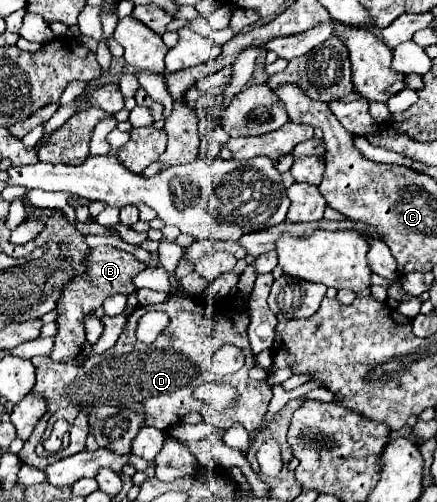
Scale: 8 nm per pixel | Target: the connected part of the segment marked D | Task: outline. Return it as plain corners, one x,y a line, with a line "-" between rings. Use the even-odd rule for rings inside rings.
174,293
164,303
138,307
130,315
128,325
118,337
116,345
100,355
90,355
92,345
84,343
82,353
80,353
80,357
88,355
84,361
78,361
76,357
68,363
56,363
50,357
34,357
32,365
36,369
36,385
32,391
46,399
48,409
38,421
38,425
34,427
32,437
24,443
24,449
18,453
18,457
26,465
32,465
36,469
46,469
52,461
84,451
86,437
88,437
88,413
96,405
118,405
118,407
128,407
132,411
144,413
146,415
144,425
156,427
156,429
168,429
170,425
182,421
182,417
188,415
190,411
202,413
206,423
212,427
228,429
234,423
242,423
248,431
258,429
260,423
264,421
264,413
268,411
272,391
266,385
266,381
248,381
248,375
246,375
254,367
254,357
252,357
248,335
246,335
248,317
250,317
250,311
246,305
234,305
234,301
218,301
212,295
208,297
208,315
206,315
206,301
182,297
-
148,311
164,311
170,317
170,325
166,333
162,333
154,343
144,347
144,343
136,341
134,329
136,329
138,319
-
168,335
172,337
172,341
168,341
-
224,343
232,343
240,347
242,353
246,355
246,363
236,375
216,375
216,373
210,373
206,367
206,363
210,363
210,357
-
206,382
230,383
238,393
238,403
232,409
218,413
210,409
204,401
194,399
192,395
194,389
-
68,405
74,405
80,411
76,417
76,427
72,427
68,449
58,451
52,457
36,457
36,445
42,441
48,419
52,417
54,411

